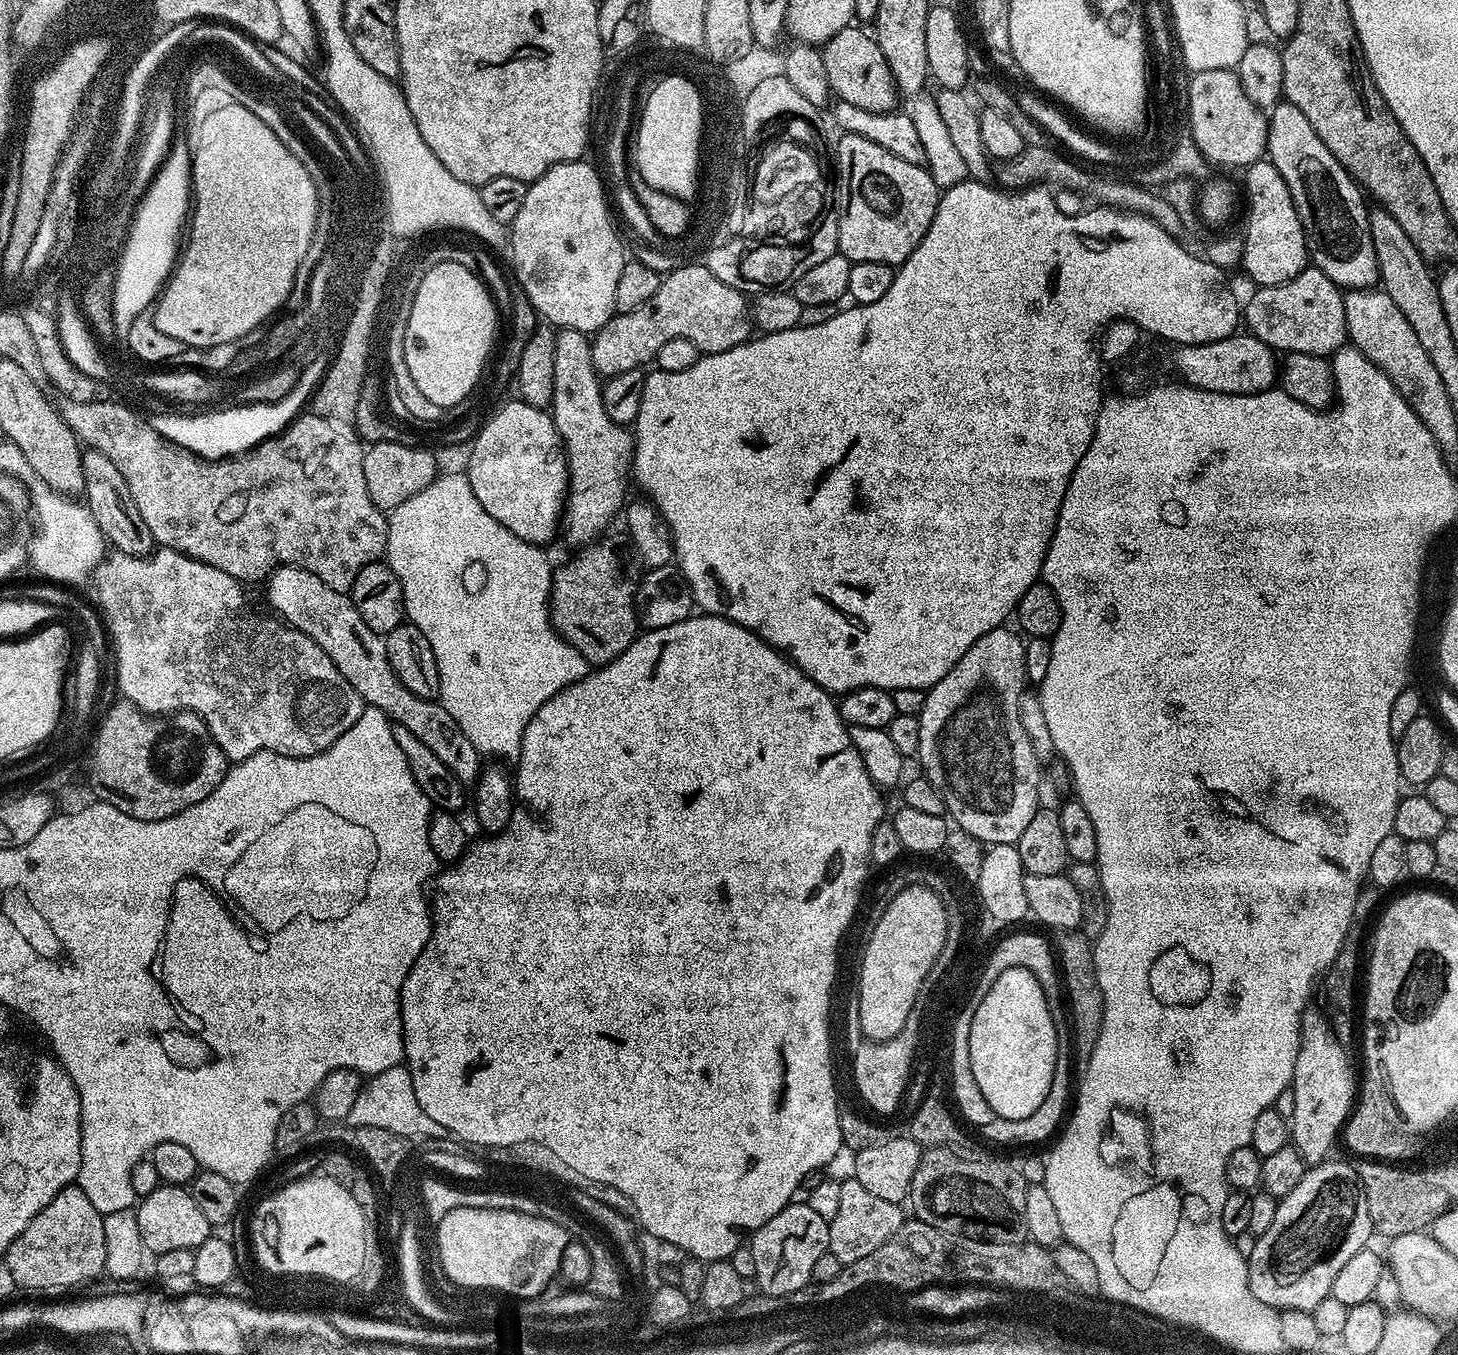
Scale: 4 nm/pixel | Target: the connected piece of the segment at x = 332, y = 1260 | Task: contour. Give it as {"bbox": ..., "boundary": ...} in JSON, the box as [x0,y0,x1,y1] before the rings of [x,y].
{"bbox":[250,1174,370,1278],"boundary":[[[323,1174],[308,1176],[270,1193],[257,1206],[252,1220],[250,1216],[250,1252],[261,1269],[274,1266],[280,1272],[321,1272],[323,1276],[347,1278],[356,1272],[358,1262],[364,1257],[364,1249],[370,1245],[368,1224],[350,1190],[338,1186],[338,1182]]]}

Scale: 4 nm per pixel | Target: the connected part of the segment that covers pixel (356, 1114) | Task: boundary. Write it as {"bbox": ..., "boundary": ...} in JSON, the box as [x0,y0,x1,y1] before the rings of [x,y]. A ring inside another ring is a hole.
{"bbox":[346,1064,448,1140],"boundary":[[[402,1064],[371,1077],[371,1080],[361,1087],[346,1122],[351,1129],[377,1126],[378,1129],[390,1130],[391,1133],[407,1140],[414,1140],[416,1136],[445,1139],[448,1134],[445,1127],[435,1122],[434,1118],[426,1114],[419,1105],[417,1095],[414,1093],[413,1079],[410,1078],[408,1068]]]}

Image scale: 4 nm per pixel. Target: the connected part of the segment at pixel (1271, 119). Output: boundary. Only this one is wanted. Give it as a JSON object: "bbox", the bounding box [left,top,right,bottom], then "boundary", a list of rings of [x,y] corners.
{"bbox":[1266,102,1380,290],"boundary":[[[1281,102],[1271,109],[1268,116],[1268,146],[1266,149],[1267,159],[1272,161],[1273,166],[1282,174],[1286,186],[1290,190],[1290,198],[1298,210],[1298,218],[1302,222],[1302,230],[1306,238],[1306,246],[1311,263],[1326,278],[1333,280],[1335,284],[1340,285],[1341,289],[1351,290],[1354,288],[1370,288],[1379,281],[1380,271],[1378,262],[1374,254],[1374,242],[1370,236],[1370,222],[1368,214],[1369,205],[1364,205],[1366,201],[1365,193],[1359,184],[1352,179],[1352,175],[1345,170],[1326,150],[1322,138],[1314,134],[1314,126],[1310,126],[1310,121],[1298,106]]]}

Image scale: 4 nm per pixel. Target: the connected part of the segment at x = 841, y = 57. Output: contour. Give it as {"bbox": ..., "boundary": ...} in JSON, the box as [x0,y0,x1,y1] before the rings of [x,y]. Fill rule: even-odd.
{"bbox":[822,26,897,112],"boundary":[[[860,26],[843,28],[834,38],[822,46],[826,62],[826,78],[831,95],[836,100],[850,102],[850,106],[862,106],[871,112],[891,112],[897,107],[896,83],[890,74],[890,66],[878,46],[875,35],[863,32]]]}

